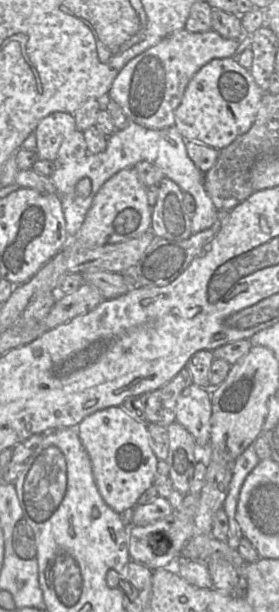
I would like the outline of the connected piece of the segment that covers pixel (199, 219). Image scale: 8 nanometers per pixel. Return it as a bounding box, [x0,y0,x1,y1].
[50,121,218,237]

